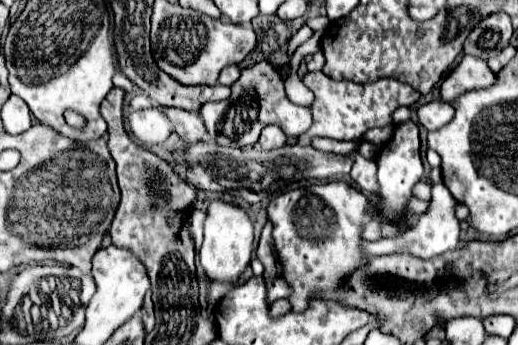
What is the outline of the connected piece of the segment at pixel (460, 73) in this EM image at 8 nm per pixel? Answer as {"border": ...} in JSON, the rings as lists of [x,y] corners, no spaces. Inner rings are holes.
{"border":[[[464,55],[462,61],[442,81],[440,95],[444,101],[452,103],[458,95],[472,89],[480,89],[480,87],[490,87],[494,81],[496,81],[496,75],[490,71],[484,59]]]}

